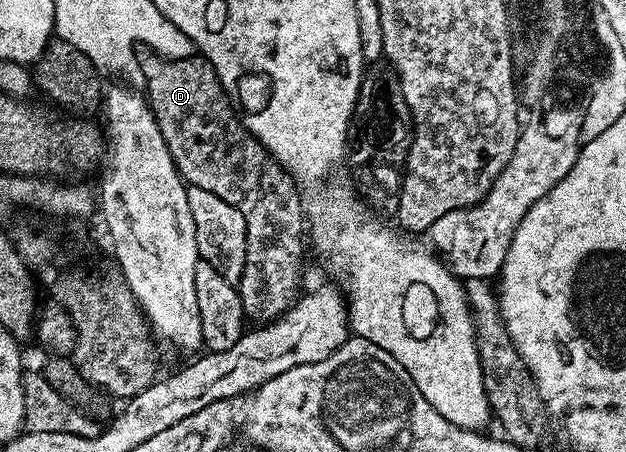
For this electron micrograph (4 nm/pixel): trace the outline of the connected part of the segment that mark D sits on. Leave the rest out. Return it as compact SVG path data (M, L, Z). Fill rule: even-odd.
M151 52L145 55L145 58L138 62L138 70L144 73L143 89L146 91L148 105L152 107L158 120L162 140L166 140L166 148L170 148L170 156L177 172L188 186L206 188L206 192L214 192L214 196L238 208L238 212L242 212L246 220L246 260L238 283L244 317L251 321L253 318L256 321L253 323L256 324L274 322L291 309L301 289L300 265L304 262L306 219L296 182L287 170L283 170L272 159L271 152L266 150L252 133L244 129L236 107L226 96L222 96L218 76L203 56L162 58Z

